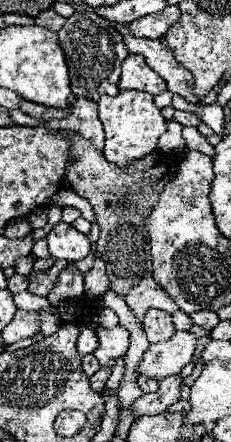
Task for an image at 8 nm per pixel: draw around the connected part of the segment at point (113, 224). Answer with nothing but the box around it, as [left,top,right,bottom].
[63,130,183,296]

